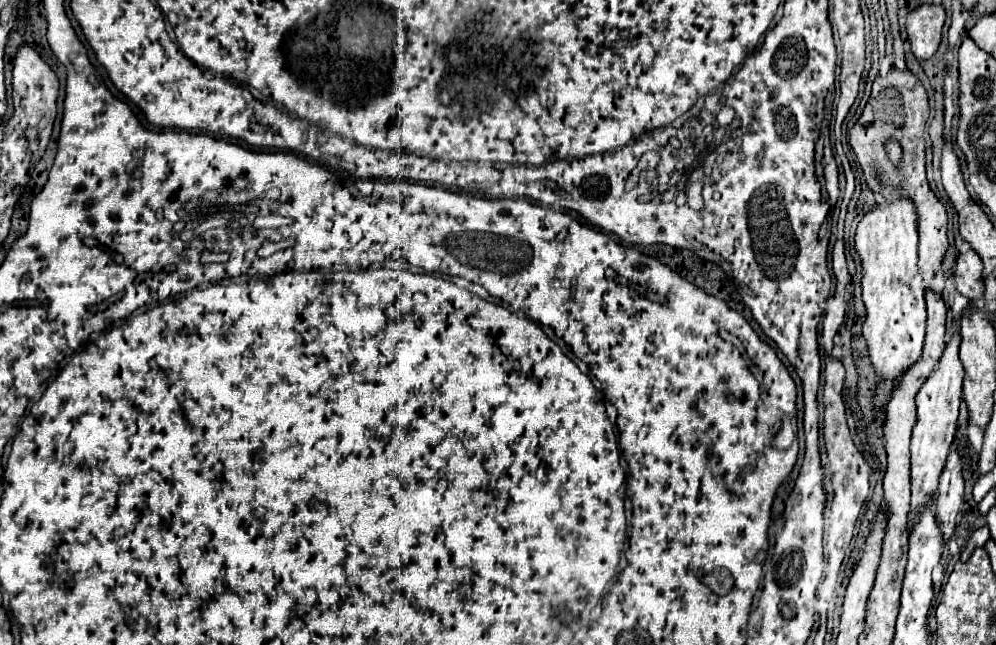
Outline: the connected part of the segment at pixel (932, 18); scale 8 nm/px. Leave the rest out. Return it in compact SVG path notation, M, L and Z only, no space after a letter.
M923 4L907 14L907 32L911 40L911 50L917 56L917 60L927 60L937 52L943 24L945 24L943 6Z

